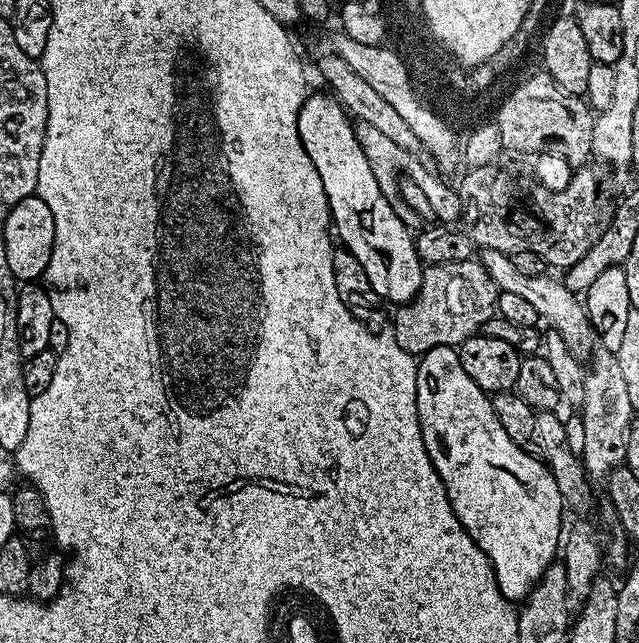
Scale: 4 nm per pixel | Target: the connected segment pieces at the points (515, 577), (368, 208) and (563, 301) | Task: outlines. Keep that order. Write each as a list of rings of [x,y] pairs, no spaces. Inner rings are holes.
[[[438,346],[419,357],[416,366],[416,401],[418,402],[418,418],[420,419],[420,429],[422,430],[424,445],[430,454],[430,462],[438,470],[438,474],[442,478],[444,489],[448,495],[448,501],[458,518],[458,522],[462,522],[466,534],[470,534],[472,541],[480,547],[482,554],[486,554],[486,558],[492,563],[496,581],[504,597],[513,602],[523,601],[524,597],[528,595],[529,590],[542,578],[544,569],[550,567],[557,559],[558,549],[562,544],[560,527],[564,524],[566,505],[562,494],[558,490],[558,482],[554,482],[554,474],[550,474],[550,470],[543,459],[525,456],[521,448],[516,448],[514,442],[508,440],[508,435],[502,430],[502,426],[498,422],[498,414],[494,414],[489,393],[483,392],[474,382],[474,378],[470,378],[470,374],[466,374],[466,370],[462,370],[460,354],[455,347]]]
[[[331,94],[325,96],[309,95],[298,114],[298,134],[302,138],[302,146],[306,154],[310,154],[310,162],[314,162],[314,170],[318,170],[318,178],[322,178],[322,190],[326,190],[328,211],[335,235],[339,243],[347,248],[358,262],[362,262],[362,270],[366,270],[366,278],[370,278],[370,286],[378,290],[389,305],[406,305],[419,294],[425,265],[416,249],[416,237],[413,229],[394,214],[390,202],[386,202],[386,194],[382,194],[382,186],[378,186],[378,178],[370,168],[370,162],[358,138],[353,121]]]
[[[483,248],[479,251],[478,261],[492,276],[500,292],[517,294],[526,302],[534,306],[541,321],[549,322],[548,325],[554,329],[567,343],[574,358],[581,362],[589,359],[590,353],[596,348],[595,332],[592,323],[589,322],[587,307],[577,298],[577,295],[569,290],[561,279],[550,277],[549,273],[542,275],[528,275],[520,273],[518,262],[509,254],[500,250]]]

